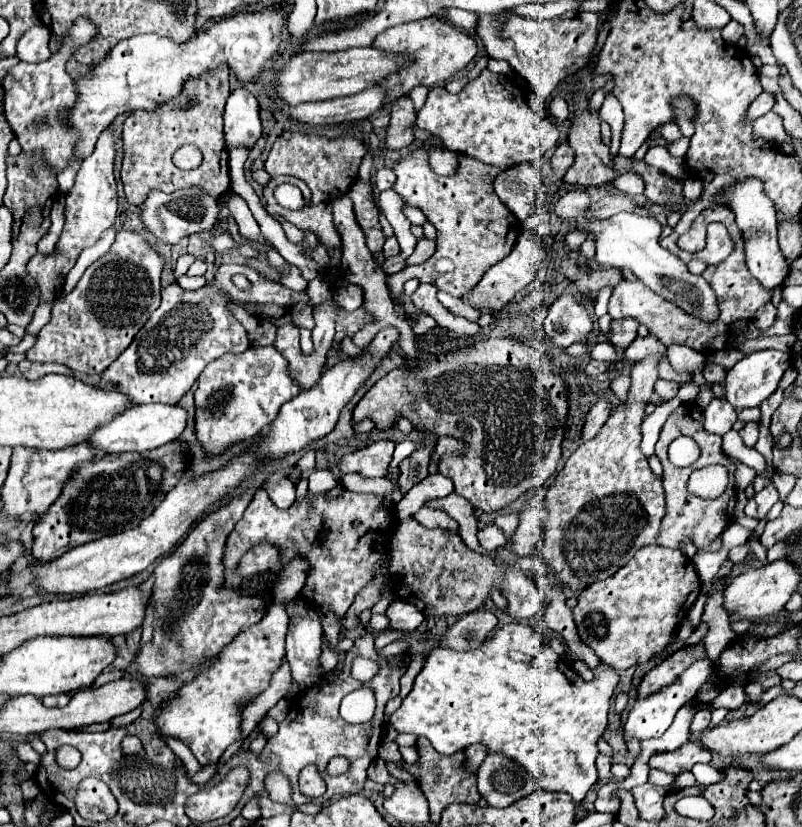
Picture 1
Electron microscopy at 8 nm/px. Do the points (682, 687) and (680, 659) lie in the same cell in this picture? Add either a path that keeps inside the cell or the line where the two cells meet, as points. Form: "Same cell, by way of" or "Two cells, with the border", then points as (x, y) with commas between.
Two cells, with the border (663, 687), (673, 683), (674, 679), (677, 679), (678, 675), (681, 675), (682, 671), (685, 671), (686, 667), (693, 663), (696, 658)

